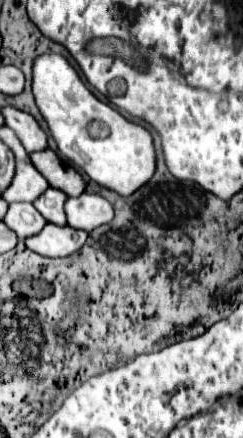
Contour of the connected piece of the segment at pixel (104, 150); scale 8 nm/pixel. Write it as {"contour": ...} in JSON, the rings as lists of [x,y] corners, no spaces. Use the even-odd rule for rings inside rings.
{"contour":[[[41,54],[37,56],[37,60],[33,60],[31,90],[61,156],[83,168],[91,180],[109,190],[115,190],[121,196],[129,196],[131,192],[147,184],[147,180],[155,172],[155,150],[151,134],[143,126],[123,118],[109,104],[99,102],[61,54]],[[91,120],[103,122],[109,128],[109,136],[91,138],[87,132]]]}

